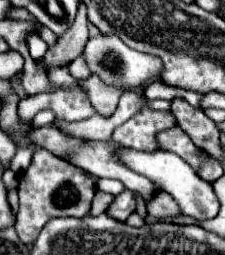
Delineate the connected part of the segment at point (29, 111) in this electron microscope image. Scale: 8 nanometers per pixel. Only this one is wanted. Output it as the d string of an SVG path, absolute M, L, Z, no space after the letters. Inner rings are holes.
M67 65L47 67L47 77L53 91L29 95L19 101L19 119L31 121L39 111L49 109L57 119L63 121L85 121L95 115L87 93L79 87L79 81L69 73Z

